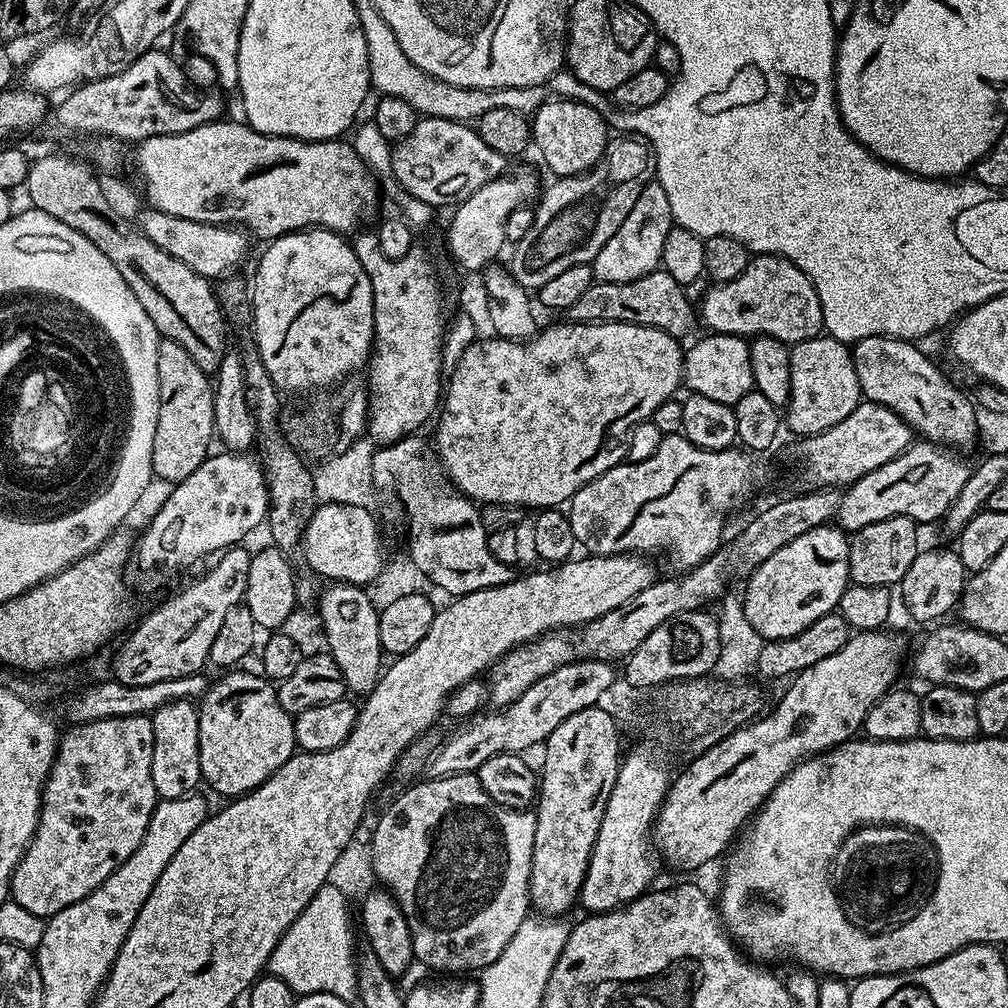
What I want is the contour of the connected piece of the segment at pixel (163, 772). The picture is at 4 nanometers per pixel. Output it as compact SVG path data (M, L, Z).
M175 700L151 713L154 730L154 754L150 774L154 778L154 790L159 799L182 798L197 791L201 783L198 762L198 718L197 705L190 700Z

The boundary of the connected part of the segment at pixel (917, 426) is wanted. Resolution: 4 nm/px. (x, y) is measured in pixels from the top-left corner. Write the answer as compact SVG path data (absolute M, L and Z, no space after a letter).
M871 336L862 338L856 344L851 345L854 370L858 374L860 394L865 401L874 404L884 404L894 414L898 414L903 420L912 425L915 435L923 438L929 444L941 446L954 446L952 444L974 444L978 436L972 432L972 420L978 416L978 408L973 404L964 404L963 391L955 388L950 381L944 380L940 368L920 349L913 341L895 340L893 336Z

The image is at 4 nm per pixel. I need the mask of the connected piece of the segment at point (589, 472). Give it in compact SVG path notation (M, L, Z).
M563 323L552 324L545 332L544 329L537 331L536 335L527 342L499 338L477 338L462 354L456 366L451 369L452 377L449 380L447 377L446 393L443 395L442 407L438 412L440 421L436 424L434 452L445 476L468 499L475 500L481 505L509 505L516 510L522 510L522 508L543 510L563 505L565 502L571 501L573 494L583 484L588 484L606 470L621 463L626 456L626 441L633 426L649 419L652 412L658 410L658 406L662 406L662 402L671 400L677 395L676 387L678 389L681 387L684 378L685 354L685 349L680 348L681 341L677 337L666 334L657 328L638 326L637 324Z

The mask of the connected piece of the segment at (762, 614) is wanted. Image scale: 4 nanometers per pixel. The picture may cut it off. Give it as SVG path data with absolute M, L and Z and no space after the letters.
M831 523L806 530L782 550L774 550L766 562L747 577L748 589L742 592L742 620L761 637L761 641L791 638L806 626L818 622L827 612L839 609L848 578L848 541L843 528Z

